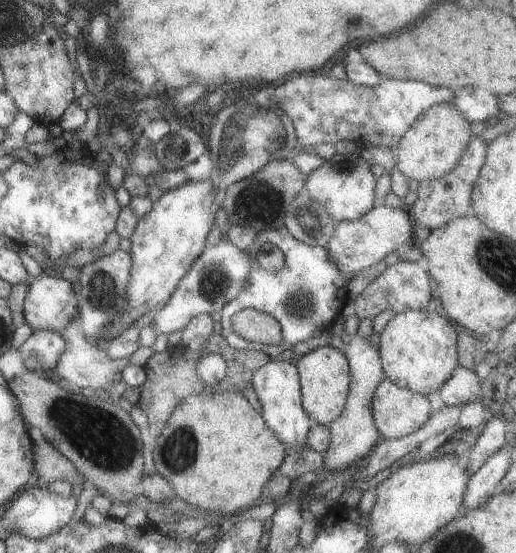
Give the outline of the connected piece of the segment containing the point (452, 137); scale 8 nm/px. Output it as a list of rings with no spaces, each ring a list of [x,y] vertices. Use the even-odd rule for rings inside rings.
[[[451,103],[435,104],[426,109],[404,131],[403,137],[395,150],[395,165],[397,169],[409,177],[409,181],[416,179],[432,180],[447,175],[459,163],[470,139],[473,137],[471,123],[464,115],[454,108]]]

